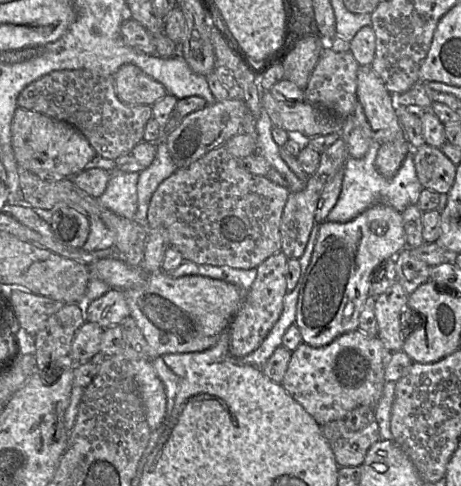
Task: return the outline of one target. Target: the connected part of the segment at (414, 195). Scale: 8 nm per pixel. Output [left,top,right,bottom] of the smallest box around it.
[326,140,424,222]

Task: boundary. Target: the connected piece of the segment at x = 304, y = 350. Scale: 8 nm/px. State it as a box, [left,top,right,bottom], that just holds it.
[281,329,392,426]

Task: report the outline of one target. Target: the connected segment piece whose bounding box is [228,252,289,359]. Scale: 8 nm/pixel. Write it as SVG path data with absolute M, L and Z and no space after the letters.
M283 252L268 257L257 267L257 276L246 293L243 303L231 321L228 331L230 334L229 355L234 359L244 357L256 350L278 321L283 300L287 291L288 258Z

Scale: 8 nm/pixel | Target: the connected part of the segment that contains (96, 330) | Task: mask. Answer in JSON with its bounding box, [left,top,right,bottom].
[70,321,103,364]

